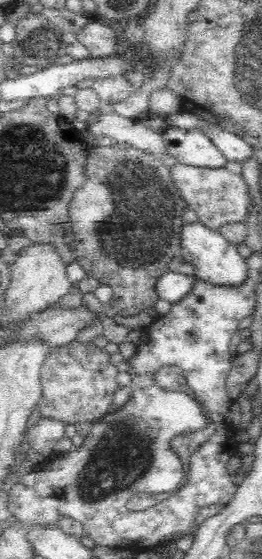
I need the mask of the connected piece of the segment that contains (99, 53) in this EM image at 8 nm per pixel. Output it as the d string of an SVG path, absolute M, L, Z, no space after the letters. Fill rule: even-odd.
M90 17L90 20L76 33L76 37L79 42L81 42L89 51L89 57L109 57L113 55L118 55L117 50L117 33L113 31L110 23L94 19Z

